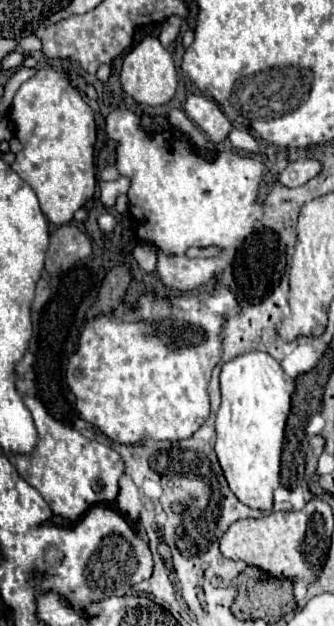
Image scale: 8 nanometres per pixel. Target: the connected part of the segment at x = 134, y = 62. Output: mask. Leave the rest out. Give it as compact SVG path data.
M145 37L137 47L133 47L125 59L123 59L123 69L119 71L119 83L121 89L133 97L137 103L143 105L163 105L167 103L177 89L177 79L175 79L175 63L171 53L159 43L155 37Z

